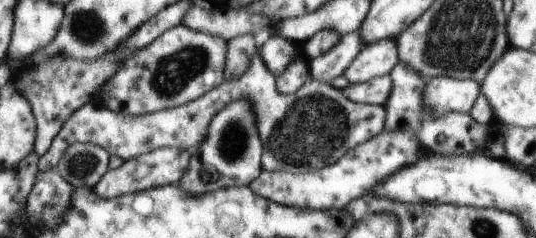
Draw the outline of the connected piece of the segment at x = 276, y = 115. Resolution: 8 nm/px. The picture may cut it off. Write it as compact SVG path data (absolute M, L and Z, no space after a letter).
M258 51L252 59L252 65L240 79L225 79L220 86L186 105L140 116L116 113L107 106L92 103L84 105L66 121L48 153L40 157L40 170L57 170L63 155L77 142L104 147L108 153L124 161L164 147L178 147L197 153L208 137L212 119L232 101L240 99L250 101L256 113L260 138L265 146L263 170L272 172L307 173L335 164L356 145L379 135L384 125L384 107L352 103L331 83L312 78L294 95L278 93L277 77L267 69L262 53Z

